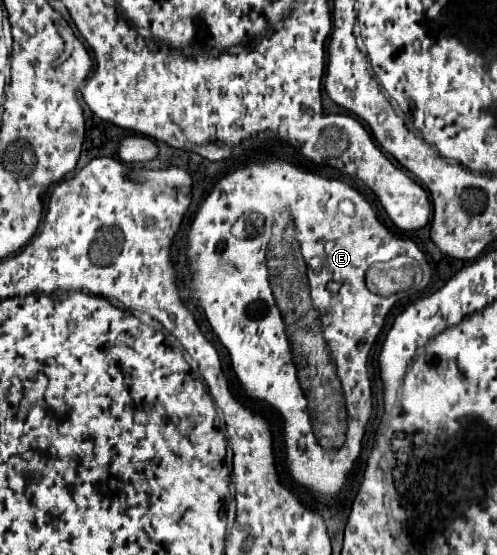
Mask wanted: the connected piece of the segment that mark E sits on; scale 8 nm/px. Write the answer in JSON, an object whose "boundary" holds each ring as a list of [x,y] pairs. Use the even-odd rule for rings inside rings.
{"boundary":[[[264,157],[250,159],[226,173],[208,193],[204,203],[198,207],[188,229],[186,267],[192,273],[192,289],[196,293],[198,303],[204,307],[210,327],[230,353],[232,369],[238,381],[252,399],[270,405],[282,415],[286,465],[292,479],[298,485],[322,497],[336,497],[346,485],[348,475],[352,473],[354,463],[362,451],[362,439],[373,412],[372,376],[369,371],[368,353],[382,331],[392,305],[402,295],[409,295],[409,290],[414,291],[414,287],[417,286],[418,291],[422,291],[432,281],[432,267],[428,265],[426,255],[418,249],[418,245],[412,239],[396,237],[380,221],[375,207],[354,186],[338,179],[324,179],[322,175],[306,171],[304,167],[288,159]],[[342,201],[350,201],[352,209],[344,211],[340,207]],[[274,281],[306,281],[306,285],[310,285],[310,297],[320,313],[324,341],[330,349],[332,361],[336,363],[336,375],[342,383],[344,401],[348,409],[346,443],[336,453],[324,451],[318,445],[316,433],[312,431],[308,399],[304,397],[302,383],[298,381],[298,369],[292,359],[292,347],[286,343],[286,327],[282,313],[272,295]]]}

